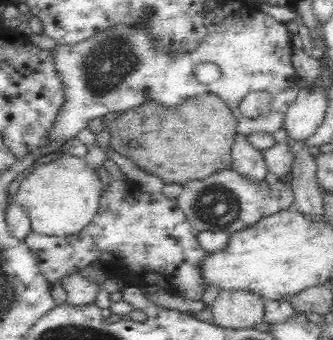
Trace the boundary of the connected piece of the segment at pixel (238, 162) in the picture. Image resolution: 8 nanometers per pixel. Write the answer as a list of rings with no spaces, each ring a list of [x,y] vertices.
[[[236,134],[232,145],[232,169],[247,179],[262,180],[267,175],[263,152],[248,140],[246,134]]]

